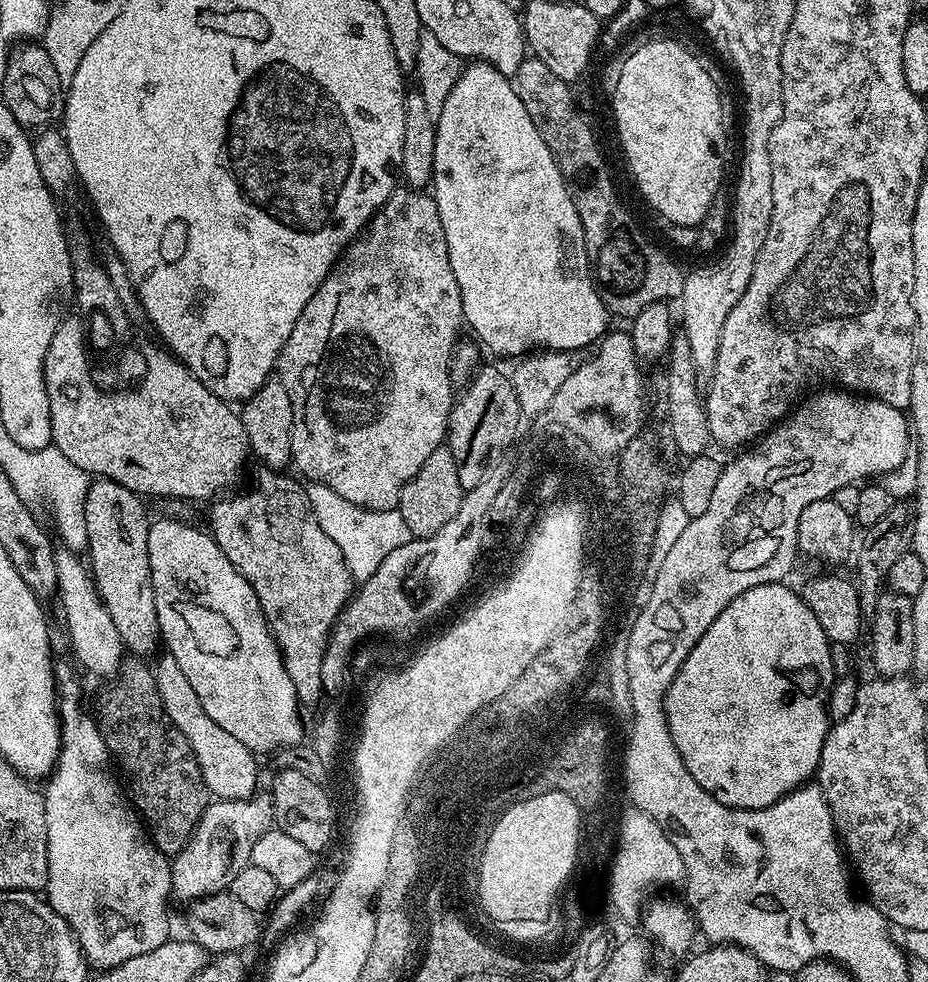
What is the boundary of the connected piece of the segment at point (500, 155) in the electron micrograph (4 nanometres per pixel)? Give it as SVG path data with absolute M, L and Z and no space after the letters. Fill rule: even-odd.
M472 62L461 71L458 82L446 94L446 102L442 106L436 120L436 137L434 138L434 170L430 195L438 206L438 218L442 218L442 230L446 234L446 250L450 254L450 266L454 270L454 278L458 278L458 290L462 294L463 323L472 327L485 349L489 348L496 356L523 357L533 350L551 350L554 352L576 352L587 344L595 345L609 331L610 313L600 297L594 277L588 263L588 251L584 249L582 222L578 218L578 210L568 193L568 183L558 170L552 151L542 142L542 134L538 134L538 126L526 114L526 106L522 106L522 98L518 98L516 85L509 77L502 75L493 64Z

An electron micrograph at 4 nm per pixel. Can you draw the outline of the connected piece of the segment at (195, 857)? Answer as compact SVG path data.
M255 794L248 800L213 799L184 847L171 857L172 896L193 902L225 891L231 885L232 875L248 867L254 842L269 832L273 824L271 795Z

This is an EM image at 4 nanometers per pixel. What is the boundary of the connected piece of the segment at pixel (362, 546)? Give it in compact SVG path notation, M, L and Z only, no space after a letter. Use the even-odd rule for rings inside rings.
M325 484L307 485L310 506L314 510L314 518L318 518L318 526L326 530L326 534L342 550L342 558L346 558L346 566L350 570L353 581L363 582L382 566L386 554L398 550L406 541L413 539L412 531L406 526L406 518L402 518L399 510L370 510L354 506L354 502L346 502L342 494L334 494L330 486Z

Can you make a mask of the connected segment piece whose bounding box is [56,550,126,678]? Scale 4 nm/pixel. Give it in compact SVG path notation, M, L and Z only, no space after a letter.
M67 550L56 552L56 592L60 596L60 608L64 611L68 640L81 666L96 676L115 677L126 659L126 649L122 638L118 638L118 630L106 606L100 601L100 593L96 591L89 569L79 555Z

